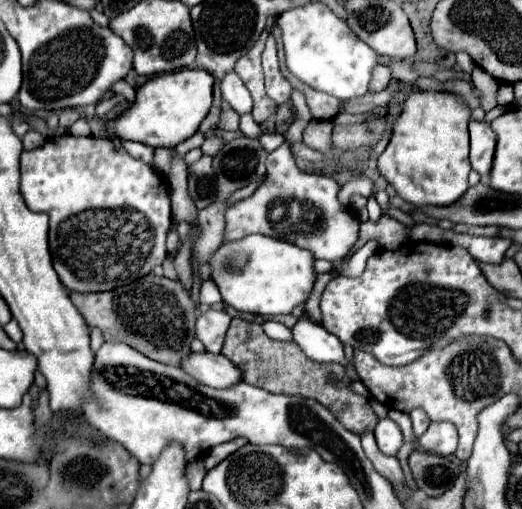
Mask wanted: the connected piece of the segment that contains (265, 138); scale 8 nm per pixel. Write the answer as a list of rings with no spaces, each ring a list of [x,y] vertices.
[[[262,133],[258,137],[258,141],[260,141],[260,145],[264,145],[264,149],[268,153],[272,153],[274,149],[278,149],[284,143],[284,135],[278,135],[278,133]]]

